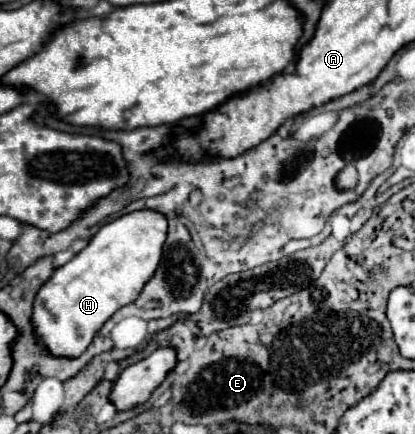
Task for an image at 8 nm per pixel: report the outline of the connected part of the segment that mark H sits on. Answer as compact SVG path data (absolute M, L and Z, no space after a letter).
M134 211L106 223L64 267L56 269L34 299L34 333L52 357L80 357L94 333L124 305L132 303L154 275L168 223L156 211Z

